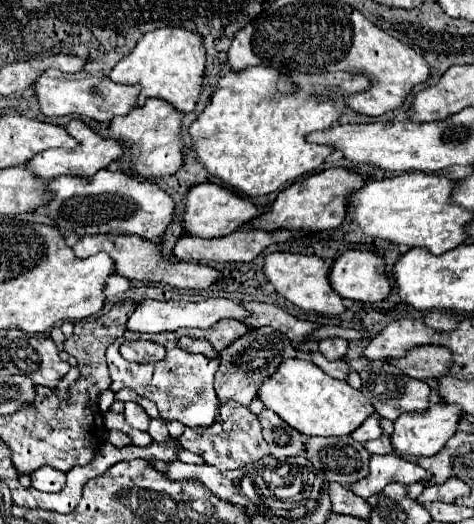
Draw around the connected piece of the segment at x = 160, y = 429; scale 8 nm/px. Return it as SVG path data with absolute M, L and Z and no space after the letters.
M152 420L150 422L150 428L148 428L148 434L154 438L154 442L164 442L170 434L168 434L168 428L164 422L160 420Z

